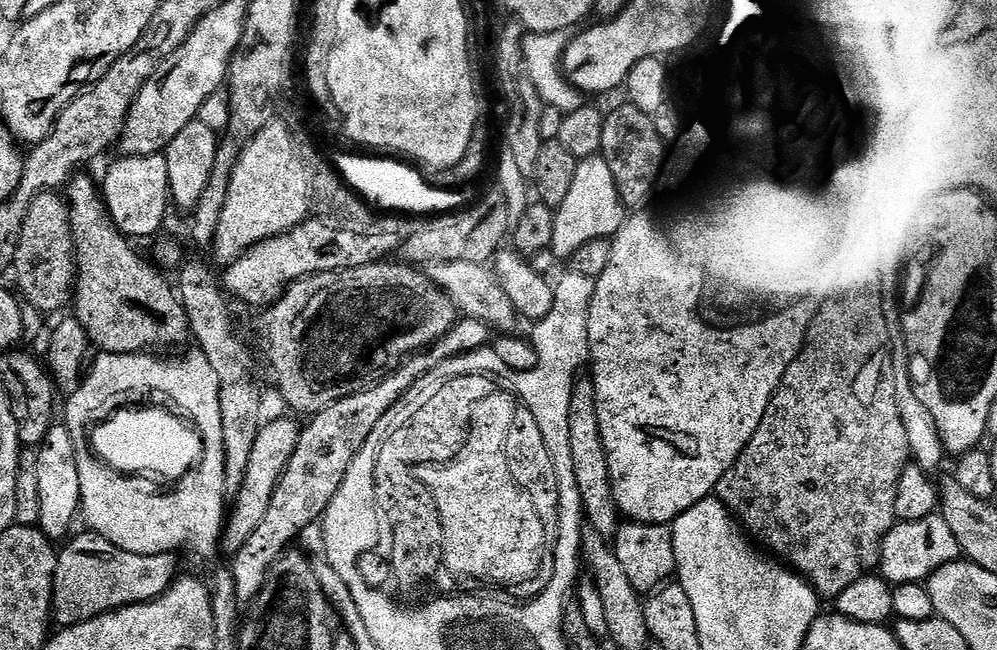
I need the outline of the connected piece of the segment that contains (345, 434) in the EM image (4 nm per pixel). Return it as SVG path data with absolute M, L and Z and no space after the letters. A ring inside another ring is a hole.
M461 319L453 324L437 344L425 348L415 356L407 357L400 369L387 376L378 386L334 402L334 406L322 410L301 427L298 446L274 490L266 518L262 518L258 530L250 534L246 546L242 546L242 550L238 550L231 561L230 571L236 583L236 599L241 605L251 605L256 599L262 586L268 583L273 566L291 545L288 543L298 539L315 520L317 523L327 512L356 454L366 446L366 438L374 434L374 426L386 419L389 415L387 412L415 386L416 380L427 381L428 375L447 360L485 347L489 343L488 336L490 337L490 330L484 324L477 320Z

